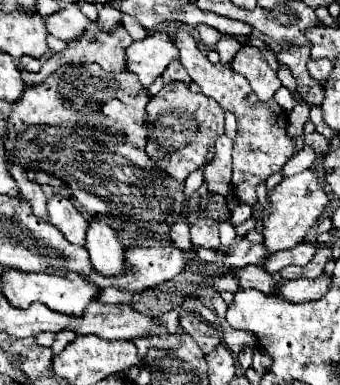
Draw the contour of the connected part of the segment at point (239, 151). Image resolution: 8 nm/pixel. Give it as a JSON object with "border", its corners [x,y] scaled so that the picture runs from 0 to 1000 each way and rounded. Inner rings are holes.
{"border":[[[529,75],[518,96],[518,117],[529,127],[529,164],[553,179],[565,210],[576,210],[606,252],[624,252],[653,283],[676,288],[700,309],[700,345],[688,356],[688,387],[682,387],[682,423],[688,423],[688,455],[682,455],[682,501],[706,512],[729,532],[753,532],[753,486],[765,470],[776,470],[788,455],[824,444],[835,423],[853,413],[865,392],[865,366],[841,351],[841,294],[824,273],[812,273],[806,257],[794,262],[759,262],[741,242],[724,205],[700,190],[688,190],[676,174],[653,164],[618,164],[612,148],[576,122],[571,101],[553,81]]]}

